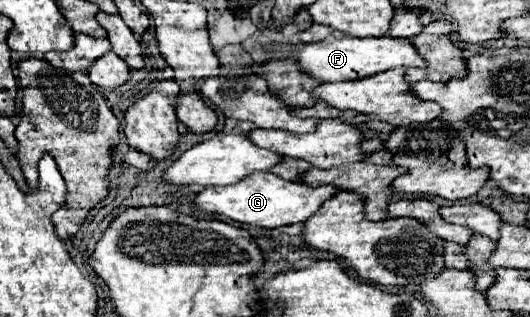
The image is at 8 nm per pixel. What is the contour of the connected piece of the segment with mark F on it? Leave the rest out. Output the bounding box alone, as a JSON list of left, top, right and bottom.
[271,35,427,81]

